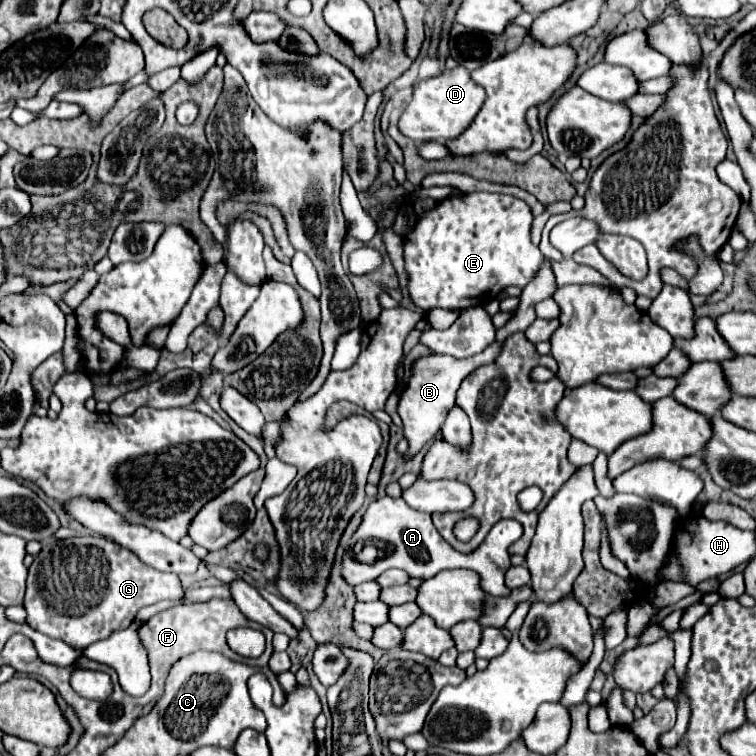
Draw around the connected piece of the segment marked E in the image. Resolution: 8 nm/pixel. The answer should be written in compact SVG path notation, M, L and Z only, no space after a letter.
M469 193L447 197L433 211L415 223L405 237L405 263L409 271L409 295L421 309L453 309L461 311L475 305L485 305L495 299L505 287L525 287L539 271L543 253L529 239L533 215L525 201L497 193Z

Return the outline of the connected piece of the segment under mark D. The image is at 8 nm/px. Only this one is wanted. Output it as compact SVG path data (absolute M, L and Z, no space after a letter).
M465 67L447 69L439 77L421 81L413 87L413 99L401 113L399 129L403 135L417 143L457 139L475 119L485 101L485 91L479 87Z

